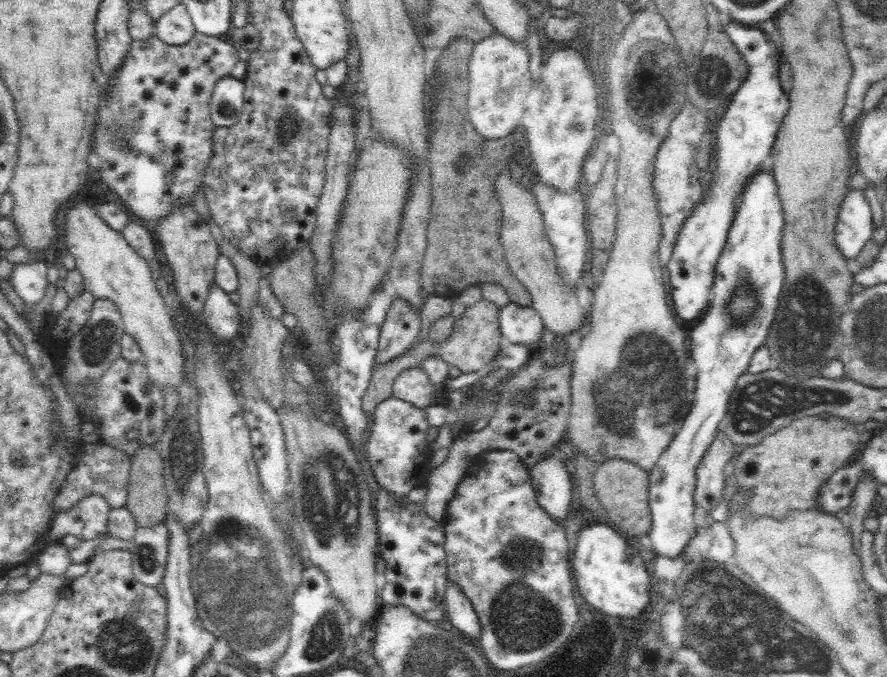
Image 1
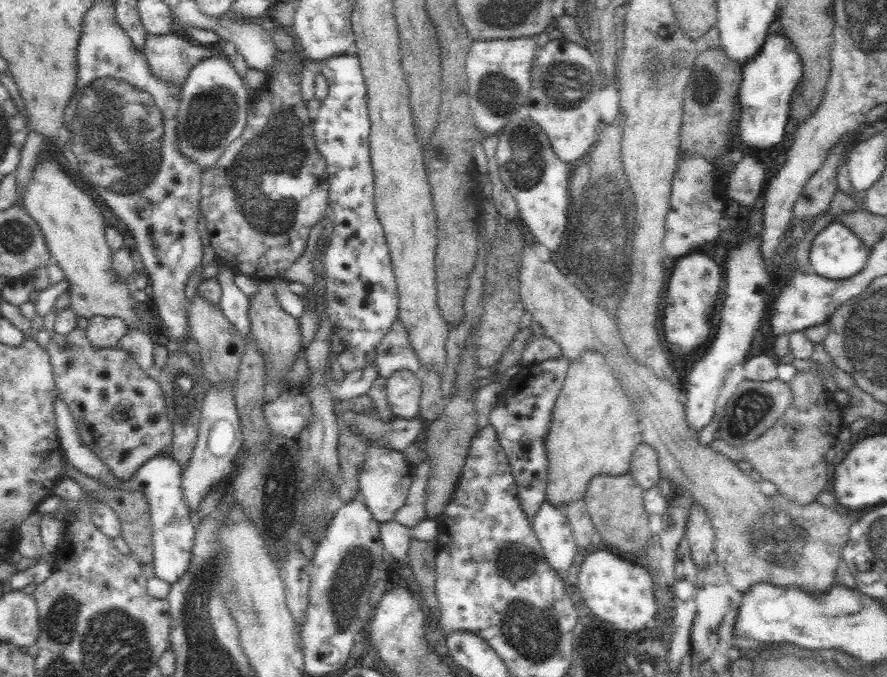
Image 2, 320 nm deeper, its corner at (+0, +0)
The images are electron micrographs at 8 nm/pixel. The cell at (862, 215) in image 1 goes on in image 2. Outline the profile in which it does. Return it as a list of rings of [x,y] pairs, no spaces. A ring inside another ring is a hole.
[[[833,220],[812,241],[810,264],[820,276],[852,278],[866,267],[870,252],[850,228]]]

